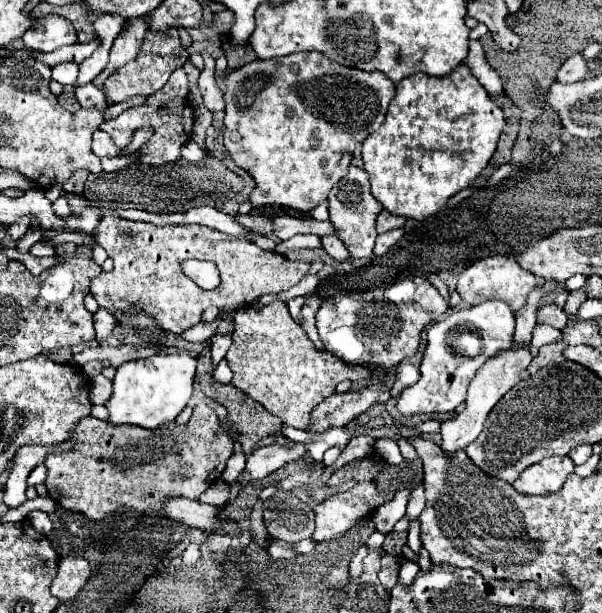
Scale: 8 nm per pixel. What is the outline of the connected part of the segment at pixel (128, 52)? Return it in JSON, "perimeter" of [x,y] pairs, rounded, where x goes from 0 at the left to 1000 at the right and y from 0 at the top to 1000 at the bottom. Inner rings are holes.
{"perimeter":[[[214,31],[214,51],[201,51],[194,57],[194,64],[188,67],[184,77],[184,90],[181,90],[181,106],[171,113],[171,119],[164,126],[154,129],[154,135],[174,148],[174,132],[181,129],[181,122],[188,122],[198,109],[204,109],[208,103],[221,100],[231,90],[234,70],[241,64],[244,44],[238,38],[238,31]]]}

